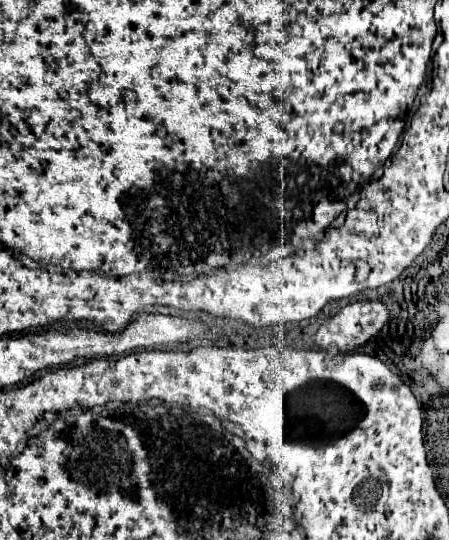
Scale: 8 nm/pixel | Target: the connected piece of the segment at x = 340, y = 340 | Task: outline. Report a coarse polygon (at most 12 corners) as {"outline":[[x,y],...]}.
{"outline":[[352,302],[320,326],[316,344],[348,352],[376,336],[390,310]]}

